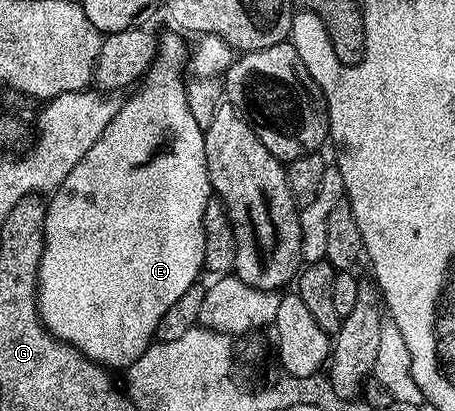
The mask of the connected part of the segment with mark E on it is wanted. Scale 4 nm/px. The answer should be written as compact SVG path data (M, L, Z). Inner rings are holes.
M182 35L167 36L158 41L154 68L148 71L141 83L134 89L128 100L124 99L119 106L119 113L105 126L105 134L93 142L89 154L69 170L69 178L61 182L61 186L50 193L46 201L47 213L45 214L45 230L43 231L43 253L39 262L39 287L37 289L37 303L39 305L39 317L43 324L49 329L58 340L64 340L67 344L72 344L80 352L84 352L90 360L96 364L102 364L108 370L126 370L134 360L141 358L141 354L155 340L157 322L185 294L185 290L192 288L200 279L199 272L204 271L203 259L205 258L205 206L212 196L211 179L207 173L207 163L205 162L205 131L201 126L197 126L197 121L189 111L189 102L185 102L184 73L181 65L188 59L189 44Z

